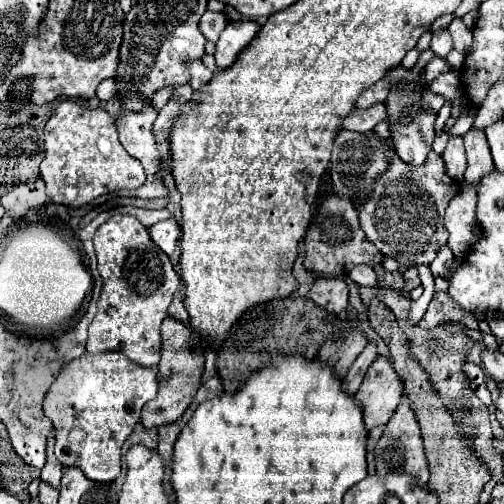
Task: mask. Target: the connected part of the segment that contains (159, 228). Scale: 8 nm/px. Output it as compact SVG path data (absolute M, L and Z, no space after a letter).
M174 217L150 225L150 227L148 227L148 233L150 233L152 241L154 241L166 255L172 255L172 253L176 251L176 241L178 241L180 229L178 229L178 223L176 223Z

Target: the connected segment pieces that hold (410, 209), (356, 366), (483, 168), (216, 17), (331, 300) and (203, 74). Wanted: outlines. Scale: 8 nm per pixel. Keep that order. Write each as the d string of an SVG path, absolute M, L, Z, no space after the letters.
M394 149L388 153L388 171L374 179L372 195L360 197L360 203L356 203L360 227L382 255L394 257L400 263L402 271L412 265L430 265L436 251L440 251L440 247L448 241L444 211L456 191L460 191L460 185L446 175L444 161L434 151L428 153L428 159L422 165L402 161Z
M370 341L370 343L366 345L366 349L358 355L358 359L350 365L350 371L348 371L346 377L344 377L344 383L346 383L346 391L348 391L348 393L356 393L356 391L358 391L358 387L360 387L360 383L362 383L362 379L364 379L366 369L370 367L370 363L372 363L376 357L378 357L376 343Z
M470 129L464 135L464 145L466 145L466 157L468 157L468 169L464 173L464 179L472 185L478 185L478 181L484 175L488 175L488 171L494 169L484 129Z
M206 11L204 13L204 17L200 19L200 31L204 33L204 37L208 39L208 41L212 41L212 43L216 43L218 41L218 37L220 37L220 33L222 33L222 29L226 27L226 17L224 17L224 13L214 13L214 11Z
M338 277L316 279L310 287L308 299L312 299L324 311L340 315L346 311L346 305L348 305L348 287Z
M194 59L194 61L188 61L186 63L186 69L190 73L190 87L194 91L198 91L204 83L208 83L212 79L212 71L206 69L206 65L200 61L200 59Z

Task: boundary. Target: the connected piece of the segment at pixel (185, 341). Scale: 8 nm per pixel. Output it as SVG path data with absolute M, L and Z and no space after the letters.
M166 317L162 321L162 341L166 341L160 349L160 363L158 363L158 395L154 401L148 401L142 411L142 425L146 429L156 429L168 423L174 423L182 417L182 413L192 403L192 393L196 395L198 387L202 385L202 373L204 373L204 359L202 355L190 353L190 347L198 347L198 339L192 333L188 325L182 325L180 321Z

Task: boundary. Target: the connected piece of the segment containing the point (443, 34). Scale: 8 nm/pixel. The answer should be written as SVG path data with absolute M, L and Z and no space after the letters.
M438 29L438 31L434 31L430 49L432 49L436 55L446 57L446 55L452 51L452 47L454 47L454 45L452 45L452 35L448 33L448 29Z

